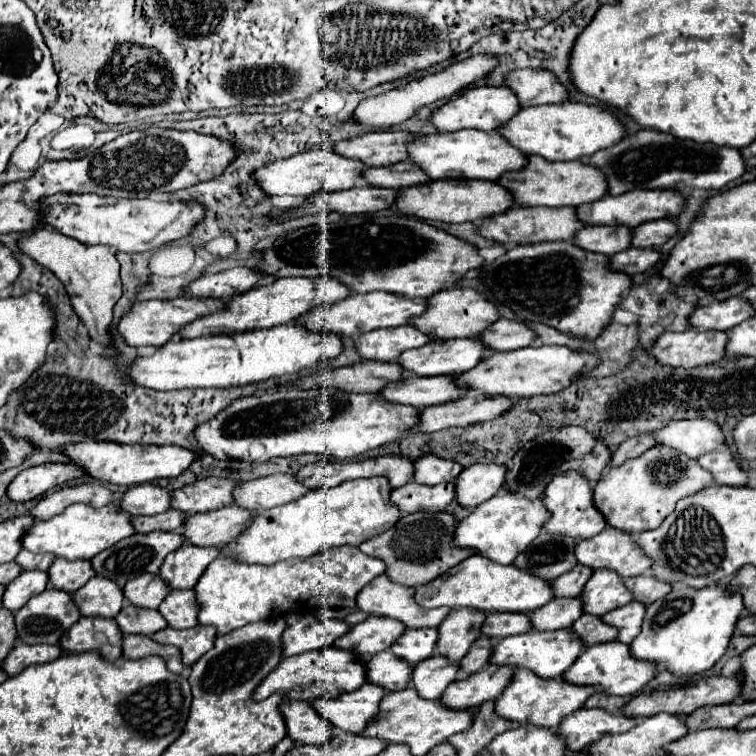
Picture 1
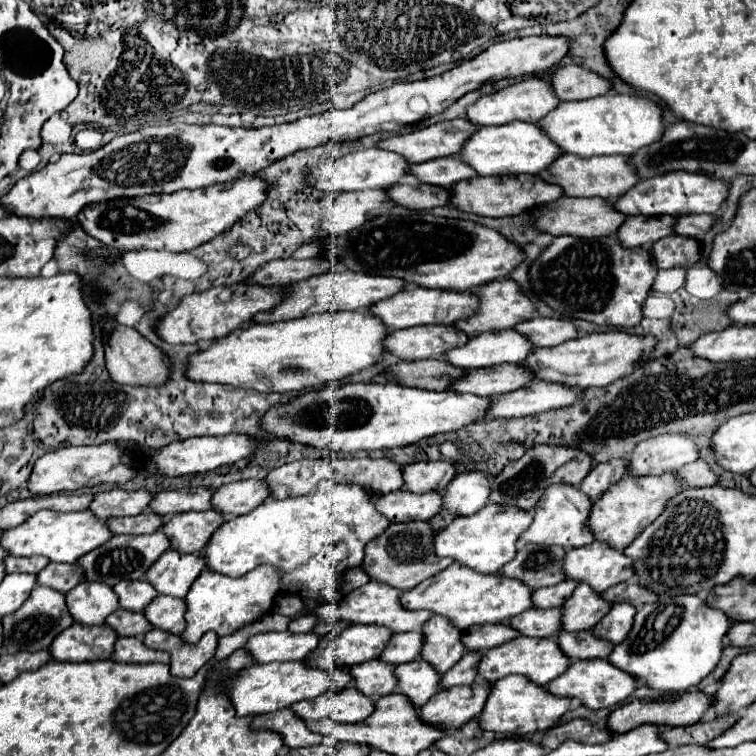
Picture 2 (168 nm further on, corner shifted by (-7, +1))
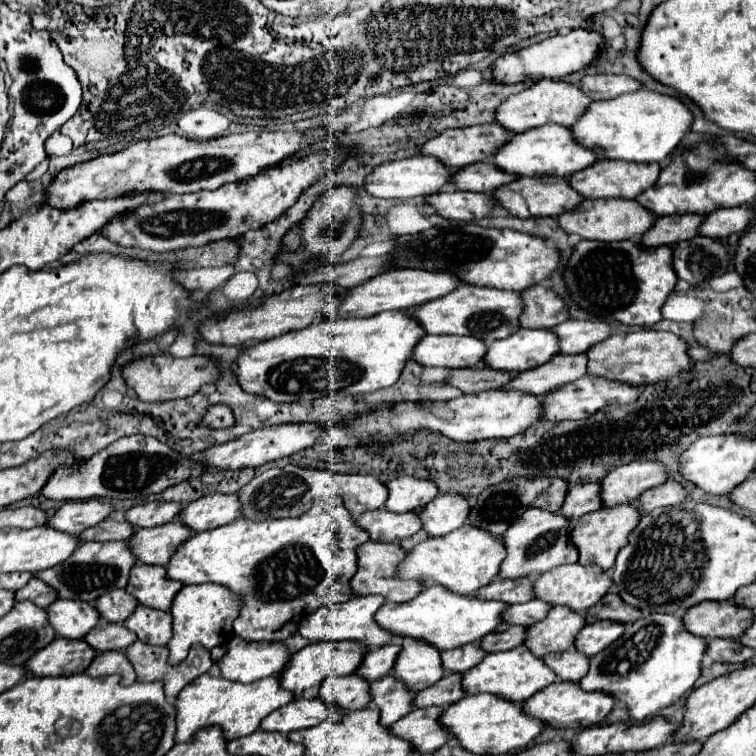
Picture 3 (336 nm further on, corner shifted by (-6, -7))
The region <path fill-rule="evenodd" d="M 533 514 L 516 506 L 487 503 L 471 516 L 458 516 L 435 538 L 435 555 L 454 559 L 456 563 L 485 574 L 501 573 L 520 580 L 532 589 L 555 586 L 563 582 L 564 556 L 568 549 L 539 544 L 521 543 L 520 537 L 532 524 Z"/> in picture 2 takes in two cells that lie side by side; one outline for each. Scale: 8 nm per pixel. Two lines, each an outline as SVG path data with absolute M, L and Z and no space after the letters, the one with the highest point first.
M487 503L471 516L458 516L435 538L435 555L454 559L456 563L485 574L500 573L500 569L515 558L520 537L532 524L533 514L516 506Z
M521 543L515 558L505 564L500 573L532 589L555 586L565 578L563 565L567 551L564 547Z

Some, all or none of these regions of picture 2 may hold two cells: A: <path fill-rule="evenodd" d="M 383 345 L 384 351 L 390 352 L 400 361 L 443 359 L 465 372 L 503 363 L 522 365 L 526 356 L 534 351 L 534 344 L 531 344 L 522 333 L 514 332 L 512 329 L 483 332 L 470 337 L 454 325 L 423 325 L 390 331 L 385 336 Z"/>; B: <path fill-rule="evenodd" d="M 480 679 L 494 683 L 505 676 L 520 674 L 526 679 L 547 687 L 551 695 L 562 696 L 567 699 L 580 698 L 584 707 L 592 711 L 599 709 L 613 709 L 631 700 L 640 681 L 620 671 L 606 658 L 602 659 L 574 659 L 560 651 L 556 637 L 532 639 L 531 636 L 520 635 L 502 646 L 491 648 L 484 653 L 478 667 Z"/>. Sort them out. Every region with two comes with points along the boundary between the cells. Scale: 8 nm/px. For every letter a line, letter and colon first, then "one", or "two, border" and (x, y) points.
A: two, border (469, 336), (463, 344), (452, 347), (442, 358)
B: two, border (573, 660), (560, 674), (547, 686)

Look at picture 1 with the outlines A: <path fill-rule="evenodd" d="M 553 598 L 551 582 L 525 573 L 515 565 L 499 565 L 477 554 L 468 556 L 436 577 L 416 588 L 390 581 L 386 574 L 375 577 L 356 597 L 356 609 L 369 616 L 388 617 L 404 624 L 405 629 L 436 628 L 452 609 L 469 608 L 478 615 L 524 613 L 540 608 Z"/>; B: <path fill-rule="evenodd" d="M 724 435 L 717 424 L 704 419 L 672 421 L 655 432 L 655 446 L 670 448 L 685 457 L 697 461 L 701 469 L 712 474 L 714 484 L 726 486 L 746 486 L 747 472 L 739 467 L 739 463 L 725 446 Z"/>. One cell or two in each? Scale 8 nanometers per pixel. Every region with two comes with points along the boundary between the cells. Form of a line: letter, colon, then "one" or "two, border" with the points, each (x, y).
A: two, border (413, 588), (412, 598), (422, 607), (448, 607), (450, 609)
B: two, border (725, 447), (705, 452), (695, 459)

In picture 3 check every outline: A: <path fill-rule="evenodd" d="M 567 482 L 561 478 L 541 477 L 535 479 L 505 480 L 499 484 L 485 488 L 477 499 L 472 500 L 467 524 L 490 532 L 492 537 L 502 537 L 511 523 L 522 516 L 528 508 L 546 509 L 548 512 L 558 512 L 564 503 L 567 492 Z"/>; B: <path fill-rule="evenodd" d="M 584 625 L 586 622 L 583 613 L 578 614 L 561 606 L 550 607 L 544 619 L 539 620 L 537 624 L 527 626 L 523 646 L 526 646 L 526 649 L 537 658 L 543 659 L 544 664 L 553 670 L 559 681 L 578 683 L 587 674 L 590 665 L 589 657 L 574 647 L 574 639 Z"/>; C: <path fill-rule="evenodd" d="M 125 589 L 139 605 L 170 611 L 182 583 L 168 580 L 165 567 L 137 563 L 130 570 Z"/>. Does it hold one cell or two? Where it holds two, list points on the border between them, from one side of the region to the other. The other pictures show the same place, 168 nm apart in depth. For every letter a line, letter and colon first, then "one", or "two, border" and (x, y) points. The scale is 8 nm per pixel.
A: one
B: two, border (573, 647), (566, 651), (553, 651), (542, 658)
C: one

